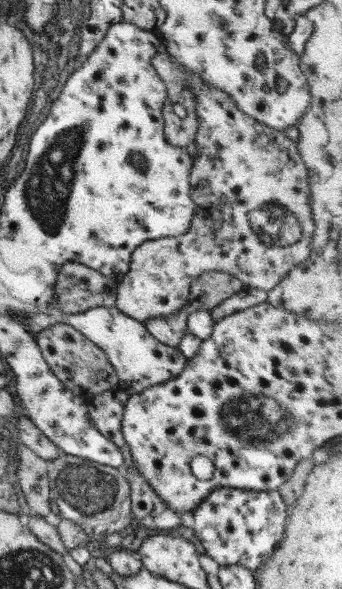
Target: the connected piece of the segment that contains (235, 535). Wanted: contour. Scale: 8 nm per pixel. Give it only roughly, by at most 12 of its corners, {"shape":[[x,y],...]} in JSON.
{"shape":[[219,488],[193,530],[220,566],[255,573],[285,531],[279,490]]}

